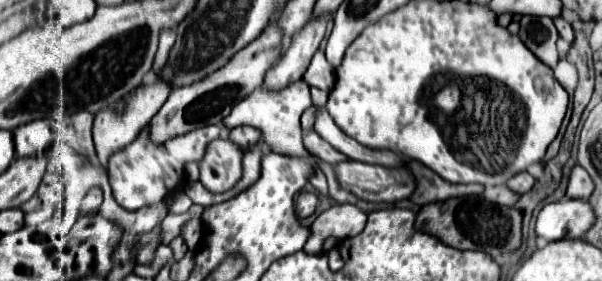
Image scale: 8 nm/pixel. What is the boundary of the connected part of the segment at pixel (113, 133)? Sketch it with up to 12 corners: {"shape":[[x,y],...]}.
{"shape":[[170,84],[140,86],[122,116],[110,110],[94,120],[98,162],[124,148],[162,108]]}

